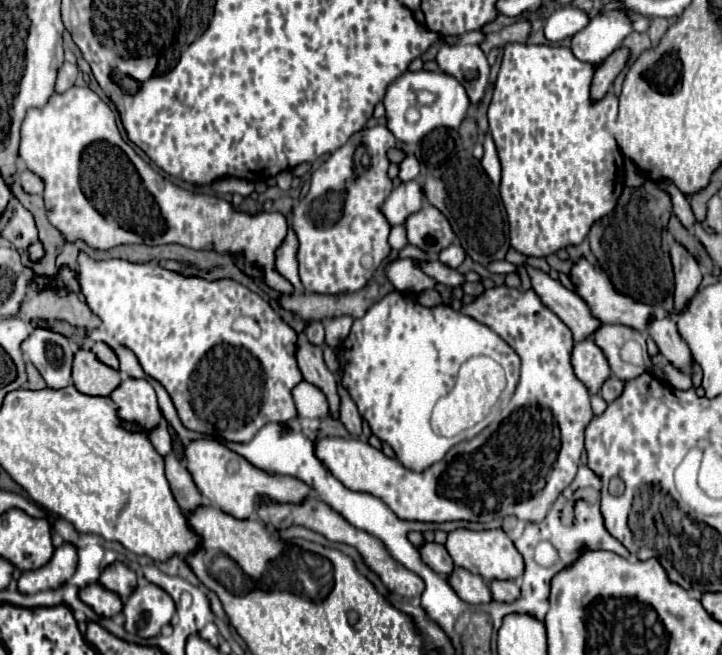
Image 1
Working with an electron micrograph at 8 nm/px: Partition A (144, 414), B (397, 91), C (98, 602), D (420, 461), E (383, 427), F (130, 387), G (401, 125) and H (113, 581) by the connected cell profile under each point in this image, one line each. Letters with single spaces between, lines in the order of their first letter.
A F
B G
C
D E
H

